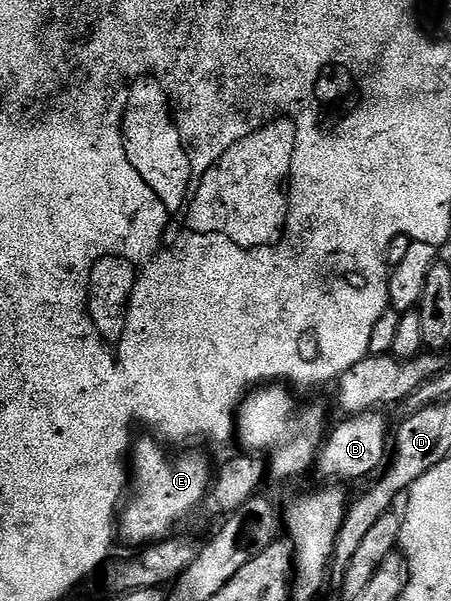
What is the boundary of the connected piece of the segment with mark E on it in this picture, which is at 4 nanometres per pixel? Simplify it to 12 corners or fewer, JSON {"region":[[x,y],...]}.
{"region":[[132,446],[120,540],[166,540],[206,504],[211,469],[199,454]]}

